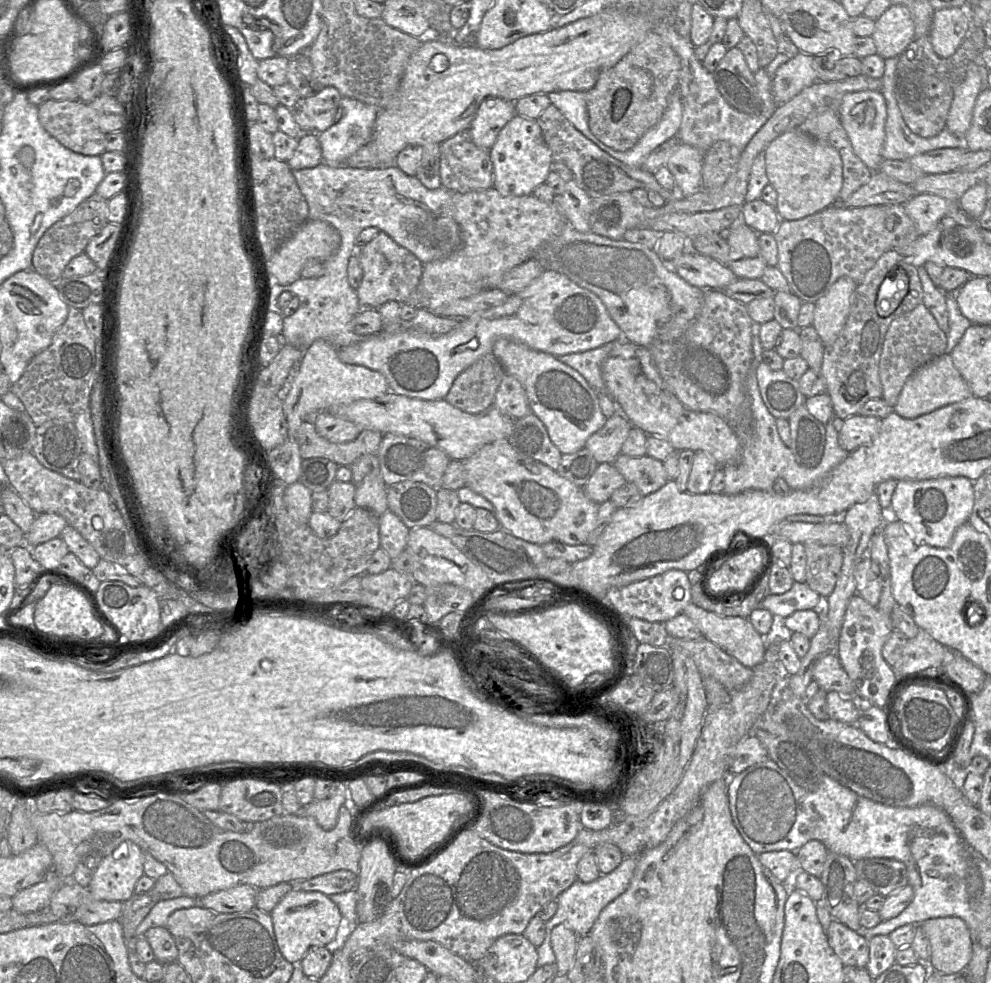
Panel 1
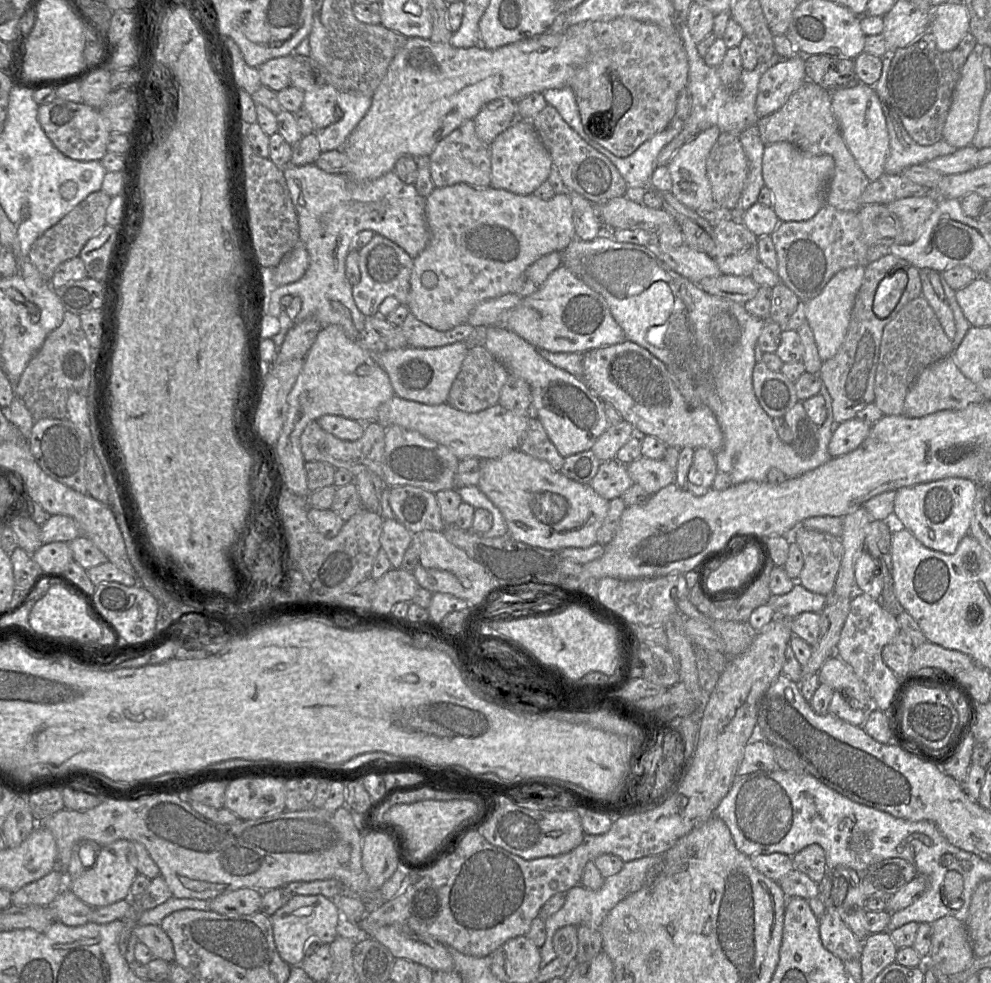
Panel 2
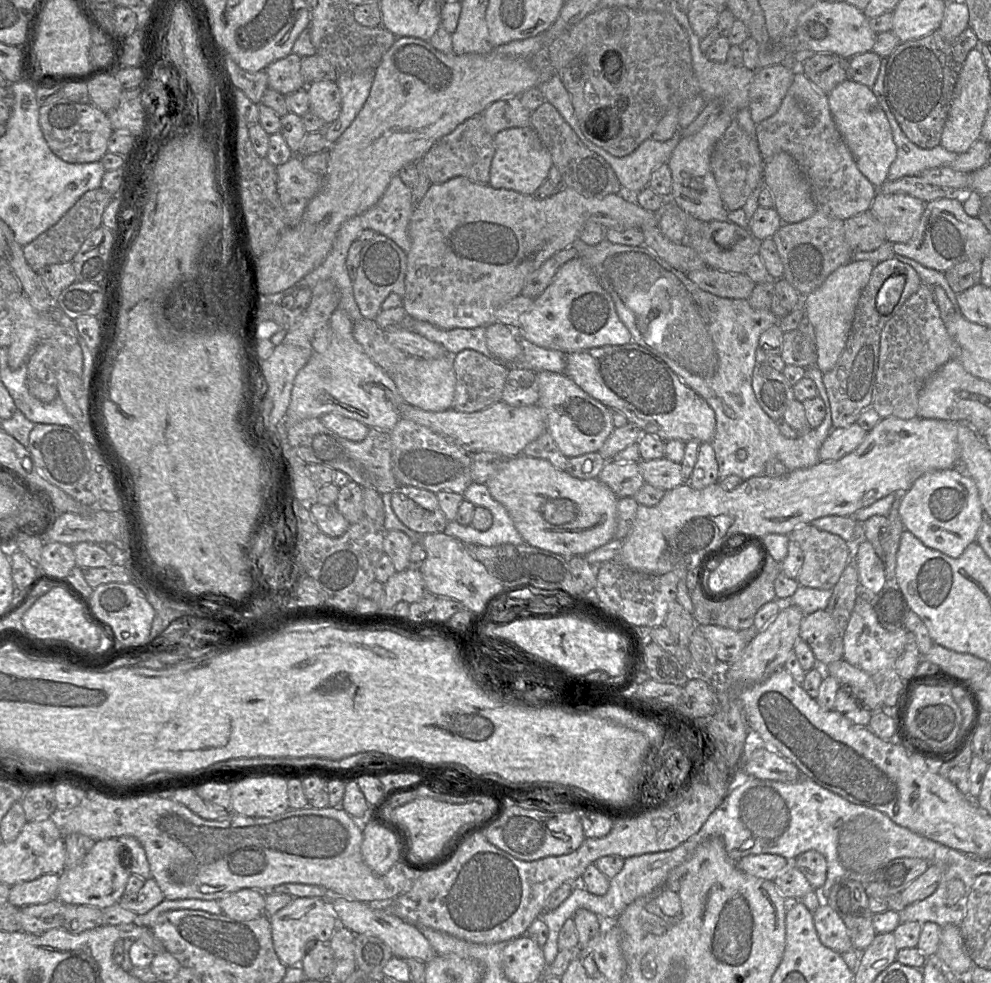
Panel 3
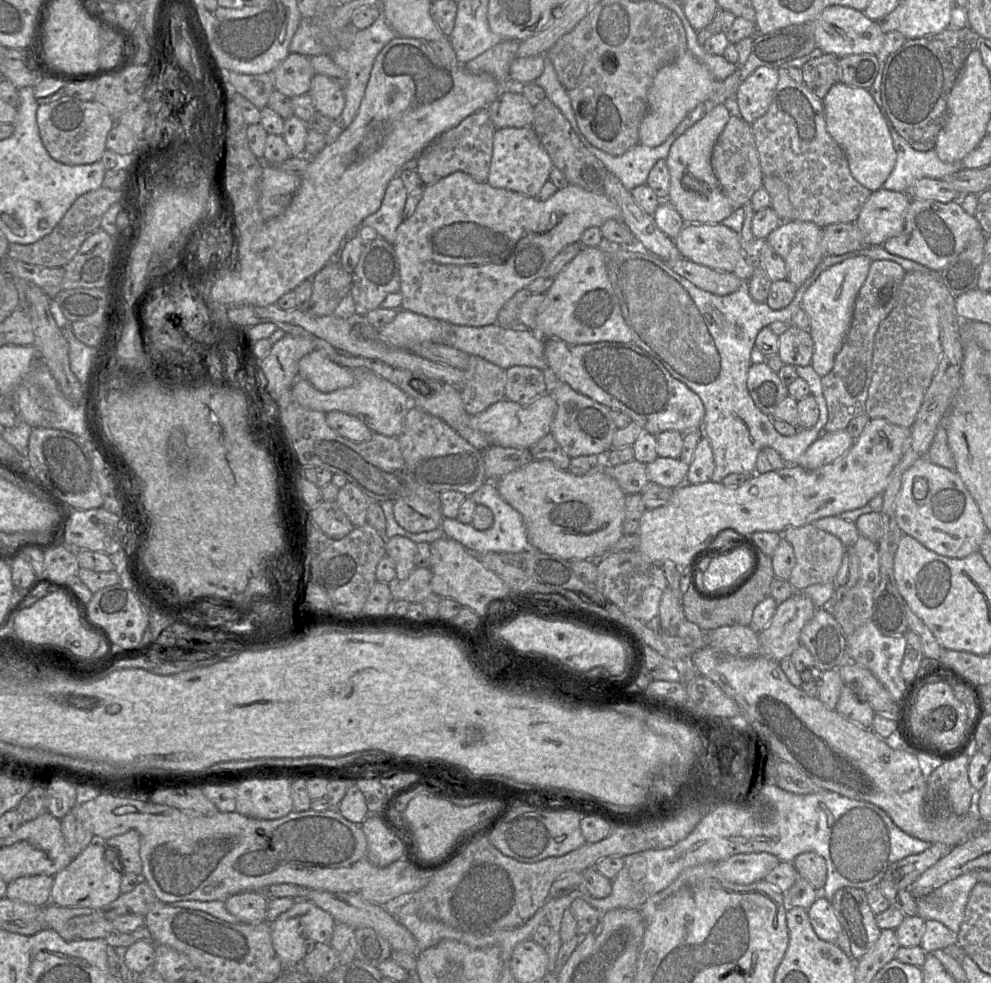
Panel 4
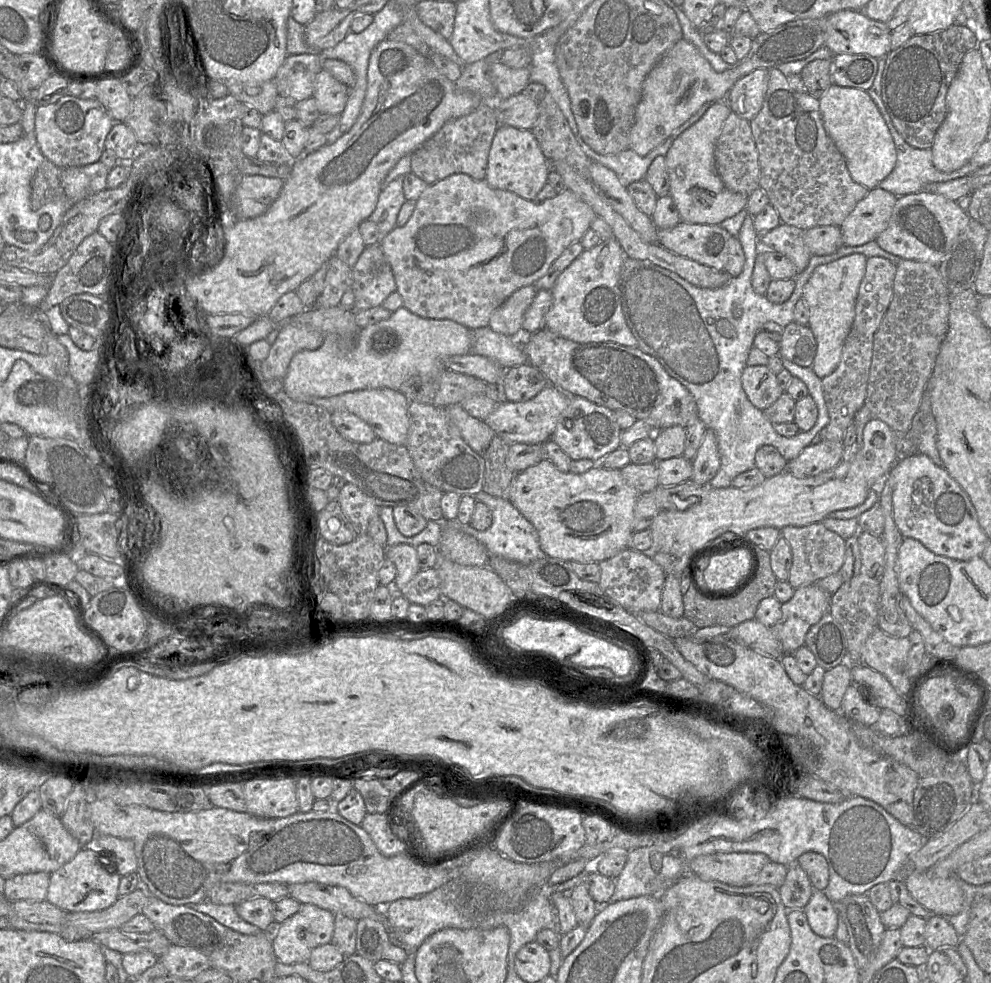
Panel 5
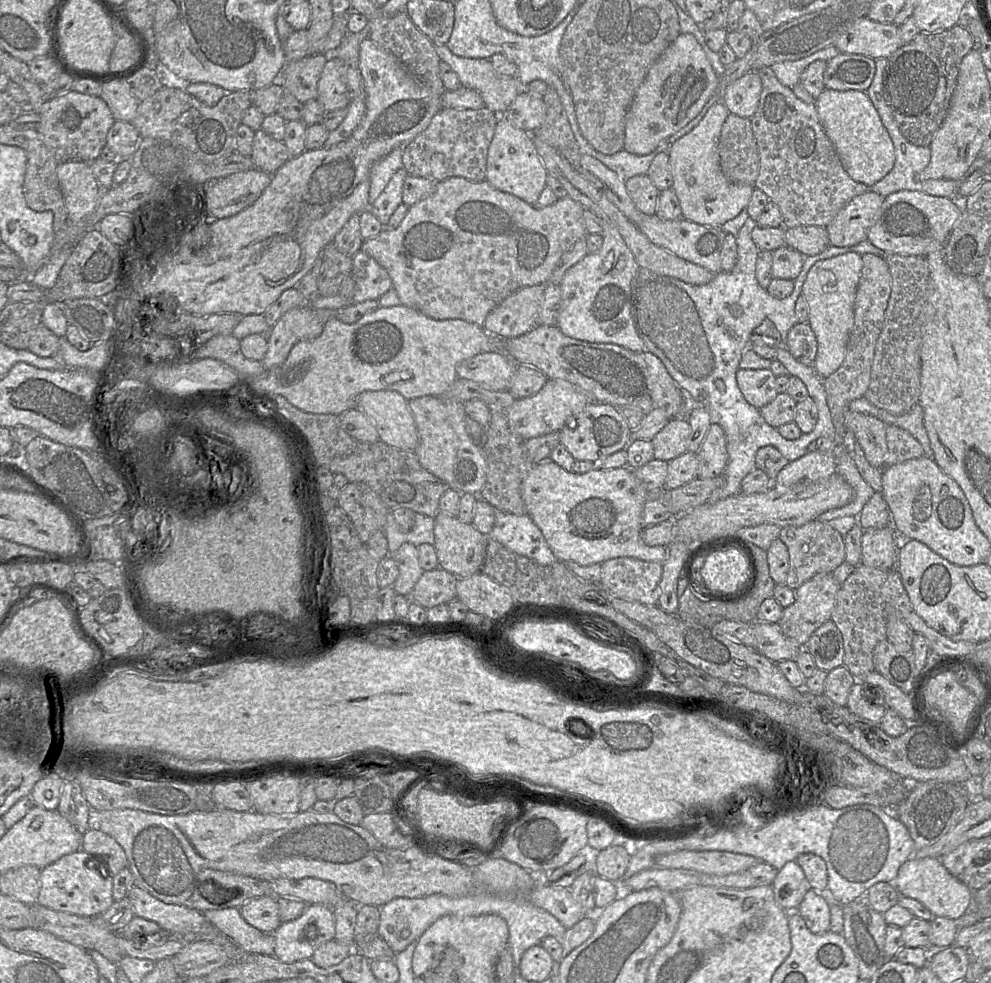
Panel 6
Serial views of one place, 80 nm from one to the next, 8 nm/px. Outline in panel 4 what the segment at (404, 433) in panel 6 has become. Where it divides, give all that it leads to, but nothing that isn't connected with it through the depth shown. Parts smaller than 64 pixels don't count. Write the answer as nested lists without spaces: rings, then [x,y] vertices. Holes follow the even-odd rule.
[[[369,370],[354,371],[356,378],[353,385],[335,390],[330,393],[320,392],[308,380],[298,378],[292,387],[292,395],[294,399],[305,408],[323,412],[325,414],[331,411],[344,412],[364,422],[373,433],[378,433],[387,437],[397,438],[402,432],[407,411],[411,406],[410,399],[398,387],[396,387],[386,379],[376,375],[375,373]]]

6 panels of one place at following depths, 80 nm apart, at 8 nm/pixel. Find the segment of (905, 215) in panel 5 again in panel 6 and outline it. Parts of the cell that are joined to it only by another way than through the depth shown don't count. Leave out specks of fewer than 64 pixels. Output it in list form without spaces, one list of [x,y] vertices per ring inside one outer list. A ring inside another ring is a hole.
[[[902,190],[885,197],[867,239],[885,253],[926,256],[945,246],[964,209],[956,199]]]

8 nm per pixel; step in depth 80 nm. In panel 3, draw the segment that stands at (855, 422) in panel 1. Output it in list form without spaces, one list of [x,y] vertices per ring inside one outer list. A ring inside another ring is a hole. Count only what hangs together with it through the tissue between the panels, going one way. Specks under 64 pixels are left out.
[[[857,423],[844,428],[832,429],[819,449],[822,462],[836,461],[855,450],[864,440],[867,432]]]

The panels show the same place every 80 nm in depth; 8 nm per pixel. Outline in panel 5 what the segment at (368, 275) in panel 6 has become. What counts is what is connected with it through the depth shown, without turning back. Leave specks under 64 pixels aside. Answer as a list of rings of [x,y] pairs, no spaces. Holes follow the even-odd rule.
[[[379,243],[366,246],[352,267],[354,311],[381,306],[396,291],[390,264]]]

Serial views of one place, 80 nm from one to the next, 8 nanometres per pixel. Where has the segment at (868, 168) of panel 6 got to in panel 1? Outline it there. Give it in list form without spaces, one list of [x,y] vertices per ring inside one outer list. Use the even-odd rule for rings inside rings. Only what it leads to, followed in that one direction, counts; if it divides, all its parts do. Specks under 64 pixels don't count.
[[[864,90],[847,93],[837,109],[841,124],[851,142],[854,153],[874,173],[882,161],[881,149],[885,139],[887,108],[880,91]]]

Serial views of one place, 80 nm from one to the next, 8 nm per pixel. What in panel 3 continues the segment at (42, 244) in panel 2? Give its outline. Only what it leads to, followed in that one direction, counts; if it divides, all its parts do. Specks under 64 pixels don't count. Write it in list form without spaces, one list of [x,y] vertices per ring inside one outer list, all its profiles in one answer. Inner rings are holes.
[[[103,187],[84,193],[55,225],[23,247],[28,264],[33,269],[39,269],[47,265],[71,262],[88,236],[102,225],[102,215],[114,197],[117,195],[111,194]]]

